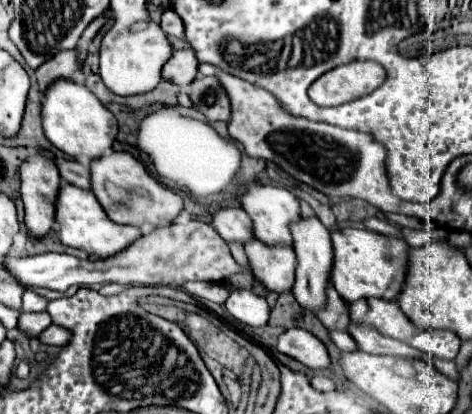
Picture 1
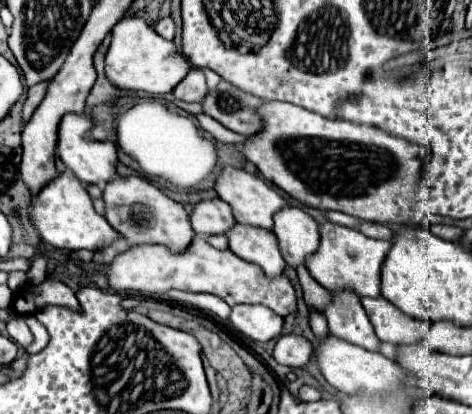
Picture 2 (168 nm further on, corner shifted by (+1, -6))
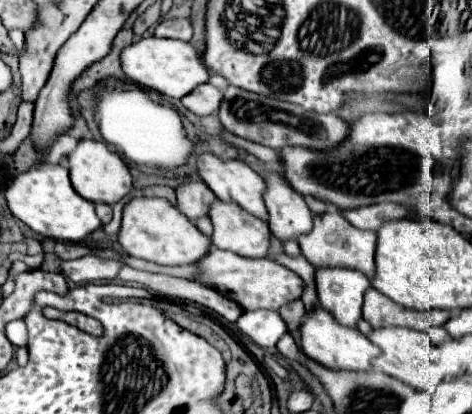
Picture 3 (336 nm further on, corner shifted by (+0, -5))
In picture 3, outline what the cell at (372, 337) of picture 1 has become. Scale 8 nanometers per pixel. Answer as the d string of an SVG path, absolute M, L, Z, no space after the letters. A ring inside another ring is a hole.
M315 270L315 282L321 308L341 326L357 328L369 280L357 270Z

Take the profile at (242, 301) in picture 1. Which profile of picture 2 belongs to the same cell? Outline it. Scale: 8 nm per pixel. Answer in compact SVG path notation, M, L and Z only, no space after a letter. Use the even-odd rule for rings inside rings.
M236 305L232 307L230 323L246 337L266 343L280 337L284 319L264 305Z

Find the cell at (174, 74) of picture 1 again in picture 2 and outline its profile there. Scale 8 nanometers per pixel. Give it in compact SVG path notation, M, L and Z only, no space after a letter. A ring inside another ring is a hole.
M190 69L186 79L180 81L176 85L176 89L172 91L172 95L176 99L186 101L186 103L200 103L206 93L208 93L208 87L206 87L206 79L204 79L202 69Z

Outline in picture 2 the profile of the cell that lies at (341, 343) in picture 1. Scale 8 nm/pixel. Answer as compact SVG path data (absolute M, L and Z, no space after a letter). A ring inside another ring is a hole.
M310 311L310 327L312 327L312 333L322 339L328 335L328 325L326 325L326 319L320 311Z

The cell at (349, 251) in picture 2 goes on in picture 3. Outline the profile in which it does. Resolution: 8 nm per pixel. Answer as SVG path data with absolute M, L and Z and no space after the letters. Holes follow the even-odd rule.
M329 210L321 216L313 218L313 230L301 238L297 238L303 256L315 268L351 268L363 272L369 280L375 274L375 232L357 230L351 226L341 214Z

